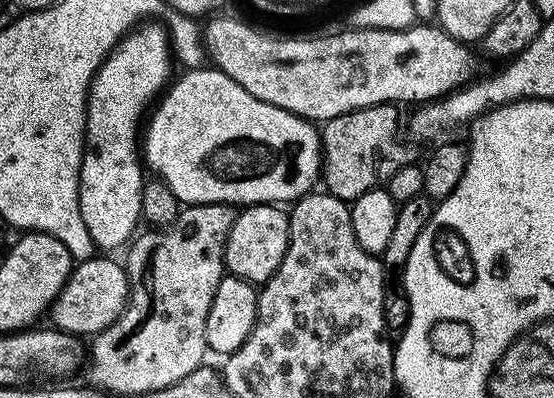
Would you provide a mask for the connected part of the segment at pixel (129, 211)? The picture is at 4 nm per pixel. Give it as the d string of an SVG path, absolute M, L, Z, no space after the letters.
M151 22L128 32L91 80L91 89L87 92L87 143L79 175L79 205L96 249L122 249L136 235L135 227L141 224L141 190L145 183L139 141L141 125L172 79L171 64L173 49L169 37L158 23Z

